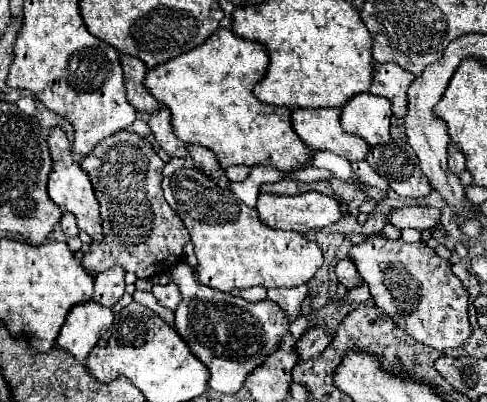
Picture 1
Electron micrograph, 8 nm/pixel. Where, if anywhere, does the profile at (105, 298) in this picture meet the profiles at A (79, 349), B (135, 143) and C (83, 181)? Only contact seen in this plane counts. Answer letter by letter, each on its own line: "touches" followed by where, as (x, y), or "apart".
A: touches (101, 304)
B: touches (111, 266)
C: apart

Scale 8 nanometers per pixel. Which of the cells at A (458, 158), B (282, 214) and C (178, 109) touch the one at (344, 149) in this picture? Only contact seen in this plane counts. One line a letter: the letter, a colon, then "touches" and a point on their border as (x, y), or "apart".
A: apart
B: apart
C: touches (298, 134)

